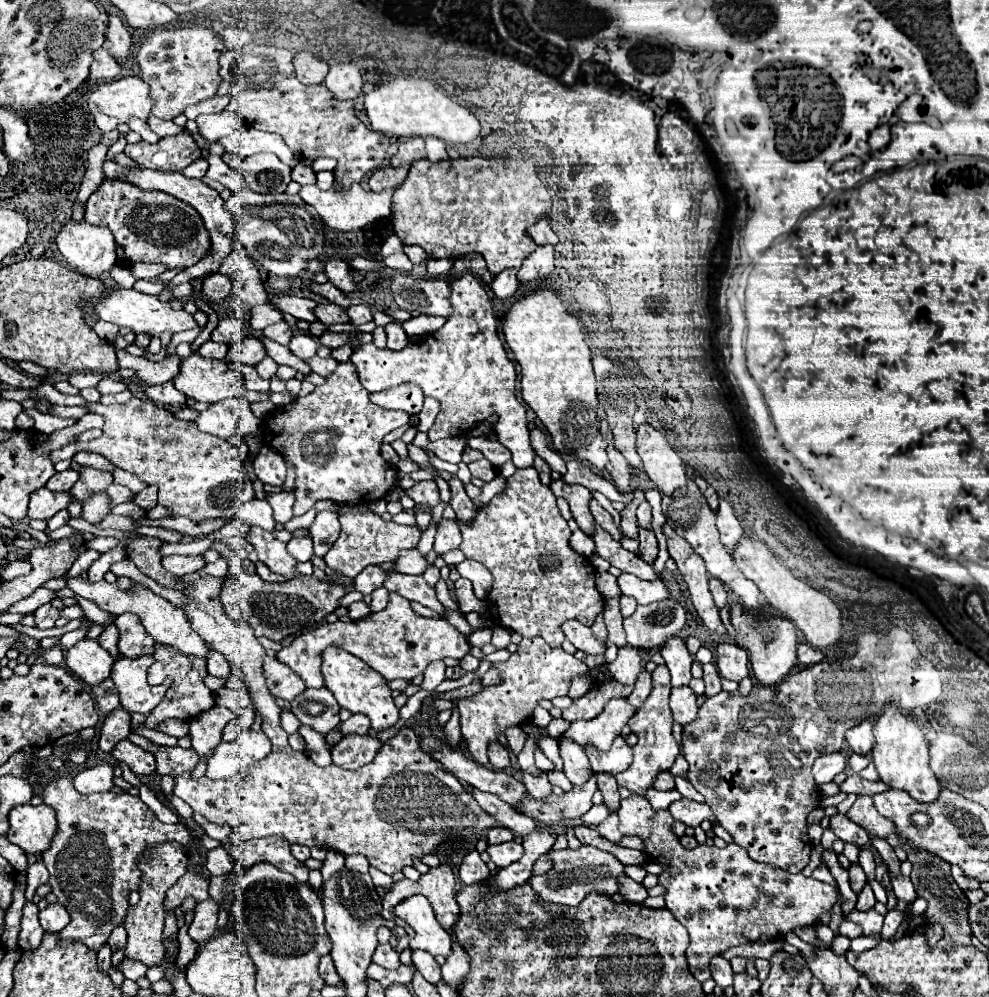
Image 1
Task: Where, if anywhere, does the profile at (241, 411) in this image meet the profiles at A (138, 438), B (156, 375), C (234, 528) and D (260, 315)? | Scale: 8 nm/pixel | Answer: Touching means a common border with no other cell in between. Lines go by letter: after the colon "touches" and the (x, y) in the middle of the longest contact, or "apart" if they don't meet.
A: touches (206, 431)
B: apart
C: apart
D: apart

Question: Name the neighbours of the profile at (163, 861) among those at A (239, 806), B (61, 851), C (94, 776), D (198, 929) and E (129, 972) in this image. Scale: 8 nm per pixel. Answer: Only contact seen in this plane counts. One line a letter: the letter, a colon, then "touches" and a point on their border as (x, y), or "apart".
A: apart
B: touches (152, 846)
C: apart
D: apart
E: touches (138, 960)

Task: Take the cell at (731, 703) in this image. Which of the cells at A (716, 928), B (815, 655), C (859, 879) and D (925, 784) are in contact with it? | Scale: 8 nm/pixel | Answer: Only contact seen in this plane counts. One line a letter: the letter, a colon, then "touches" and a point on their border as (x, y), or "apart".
A: touches (763, 862)
B: touches (813, 664)
C: apart
D: touches (887, 704)

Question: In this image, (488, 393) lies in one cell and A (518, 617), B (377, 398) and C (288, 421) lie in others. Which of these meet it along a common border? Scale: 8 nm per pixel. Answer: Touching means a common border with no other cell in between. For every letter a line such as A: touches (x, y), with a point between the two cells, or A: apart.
A: touches (524, 467)
B: touches (398, 385)
C: touches (358, 376)

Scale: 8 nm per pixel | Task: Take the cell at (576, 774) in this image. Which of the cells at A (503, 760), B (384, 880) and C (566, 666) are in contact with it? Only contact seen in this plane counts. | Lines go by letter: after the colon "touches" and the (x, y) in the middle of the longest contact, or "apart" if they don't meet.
A: apart
B: apart
C: apart

